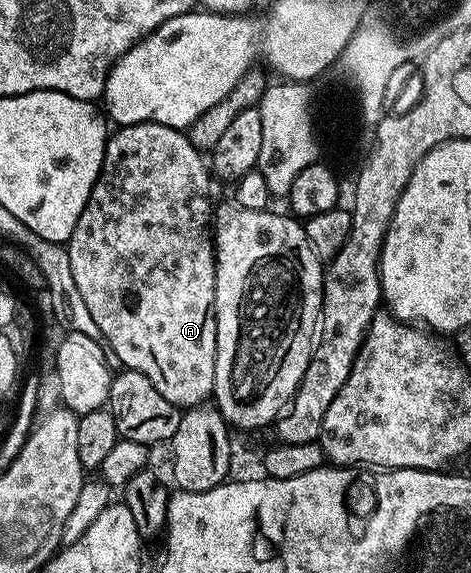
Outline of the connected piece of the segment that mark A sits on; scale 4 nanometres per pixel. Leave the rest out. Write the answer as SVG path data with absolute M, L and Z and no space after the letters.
M136 123L130 127L118 126L117 132L108 136L105 144L105 156L101 166L101 176L91 189L91 197L79 217L79 225L75 225L75 233L71 233L67 250L70 257L71 274L75 279L80 296L87 303L87 312L97 327L97 334L104 346L111 352L112 358L118 359L122 368L143 372L148 381L155 385L167 399L180 409L202 406L209 394L215 391L215 357L217 356L217 322L215 321L215 273L217 257L214 243L215 206L209 196L209 179L211 167L206 156L189 140L184 130L158 123Z

